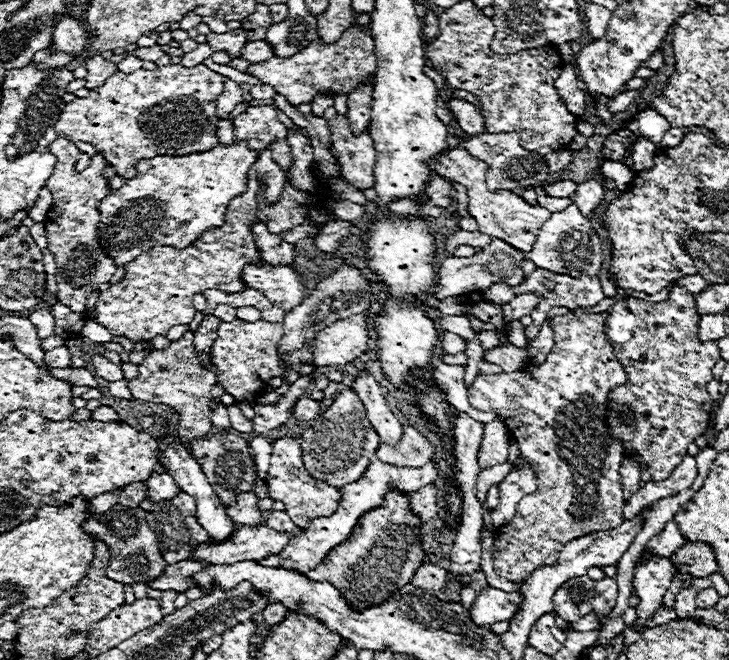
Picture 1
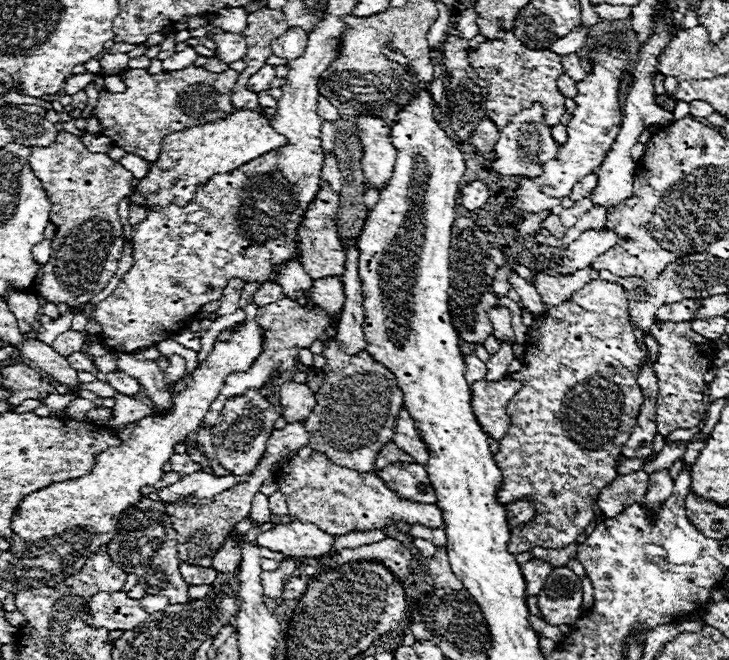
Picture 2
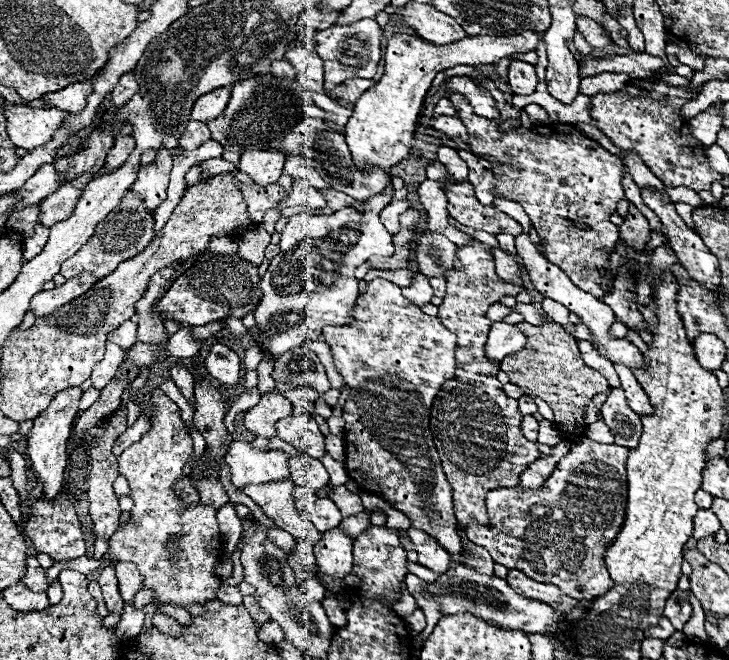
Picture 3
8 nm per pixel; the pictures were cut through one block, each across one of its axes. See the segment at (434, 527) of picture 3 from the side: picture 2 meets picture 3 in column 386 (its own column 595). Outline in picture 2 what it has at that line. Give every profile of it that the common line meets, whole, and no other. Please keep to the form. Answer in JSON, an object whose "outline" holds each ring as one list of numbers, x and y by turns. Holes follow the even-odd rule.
{"outline":[[592,280,568,300,538,316,528,328,522,370,508,374,512,380,522,382,522,388,512,396,508,408,512,418,510,434,500,440,500,452,494,456,502,470,502,490,498,492,498,500,510,504,518,498,530,498,536,508,536,516,531,521,512,530,510,554,514,556,530,552,536,546,556,550,576,542,594,518,592,506,598,500,598,494,618,476,616,468,622,458,622,446,636,426,644,400,642,390,636,384,644,352,636,346,628,309,626,290,620,284],[602,378,614,384,602,384]]}

